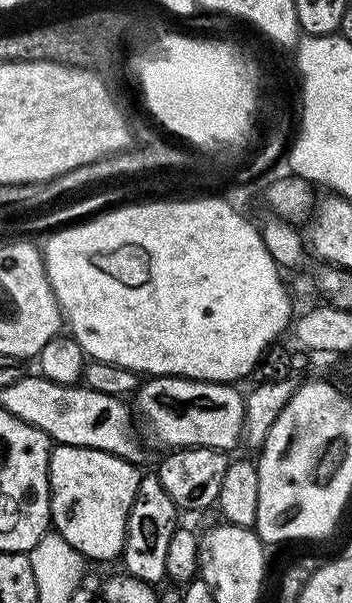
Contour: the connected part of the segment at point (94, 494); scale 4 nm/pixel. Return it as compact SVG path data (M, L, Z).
M54 445L49 452L49 517L52 529L86 560L120 559L125 548L129 513L142 475L125 458L95 448Z

